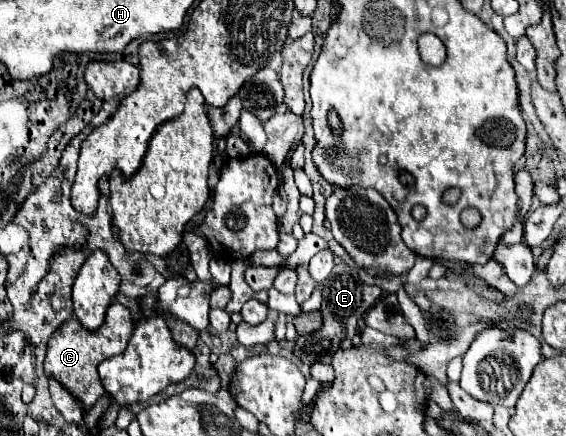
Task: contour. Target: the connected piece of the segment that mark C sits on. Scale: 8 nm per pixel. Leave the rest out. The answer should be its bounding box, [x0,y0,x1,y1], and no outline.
[46,303,134,409]

